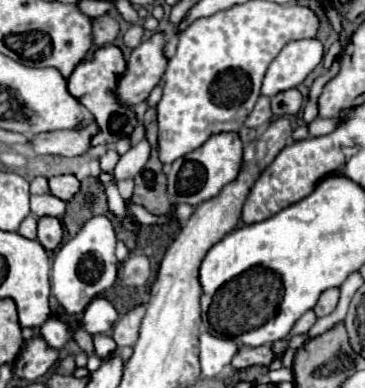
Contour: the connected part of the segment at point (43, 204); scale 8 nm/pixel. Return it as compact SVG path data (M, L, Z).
M50 193L30 197L32 215L56 215L56 217L62 217L64 207L66 207L66 203L62 199L58 199L58 197L50 195Z

